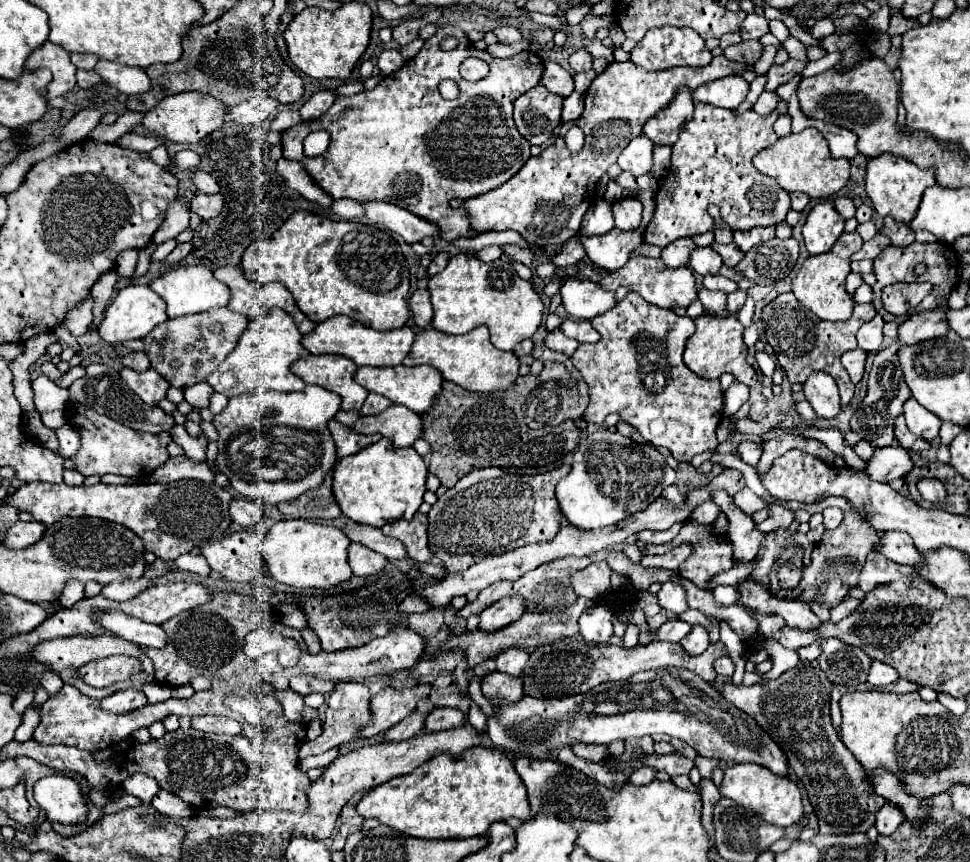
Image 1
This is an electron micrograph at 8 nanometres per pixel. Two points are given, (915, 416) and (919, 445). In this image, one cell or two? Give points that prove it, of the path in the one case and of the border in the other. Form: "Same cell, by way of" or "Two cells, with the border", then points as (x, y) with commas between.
Two cells, with the border (903, 414), (908, 429), (914, 435), (916, 435), (916, 437), (925, 439), (926, 441), (930, 442)

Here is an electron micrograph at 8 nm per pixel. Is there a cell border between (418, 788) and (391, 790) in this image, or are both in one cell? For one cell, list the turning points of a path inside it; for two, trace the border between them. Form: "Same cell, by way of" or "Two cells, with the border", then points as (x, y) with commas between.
Same cell, by way of (402, 798)

